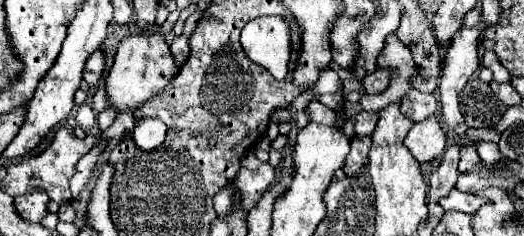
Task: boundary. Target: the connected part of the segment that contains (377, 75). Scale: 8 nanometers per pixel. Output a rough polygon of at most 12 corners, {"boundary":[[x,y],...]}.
{"boundary":[[377,70],[362,81],[366,93],[379,94],[389,85],[389,72]]}

